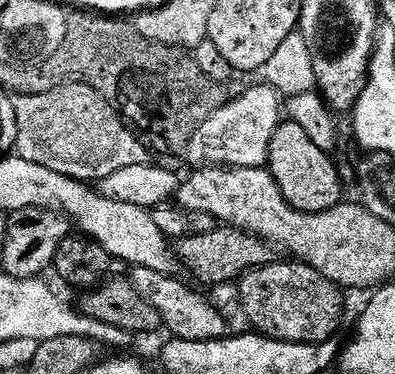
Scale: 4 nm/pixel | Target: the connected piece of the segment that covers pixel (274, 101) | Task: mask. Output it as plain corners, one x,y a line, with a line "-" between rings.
274,84
255,85
240,97
226,102
219,112
203,126
203,153
210,164
228,169
262,169
271,160
271,144
281,124
285,101

